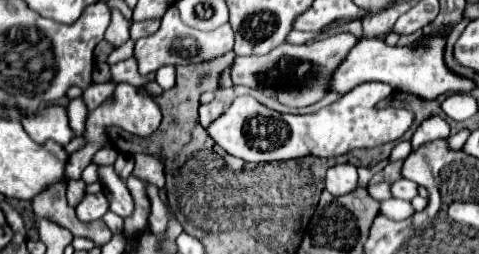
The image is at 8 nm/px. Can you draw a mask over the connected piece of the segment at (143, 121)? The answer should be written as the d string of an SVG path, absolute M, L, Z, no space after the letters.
M118 83L116 91L114 91L114 101L104 101L100 107L96 107L94 111L88 113L88 117L86 117L86 129L84 129L86 145L68 157L68 161L64 165L66 179L80 179L84 167L92 163L94 153L104 147L104 143L106 143L104 139L106 139L106 129L108 127L120 127L120 129L124 129L124 131L128 131L132 135L148 137L148 135L152 135L158 129L160 121L162 121L160 107L158 107L158 103L150 95L140 93L138 87L134 87L130 83Z

